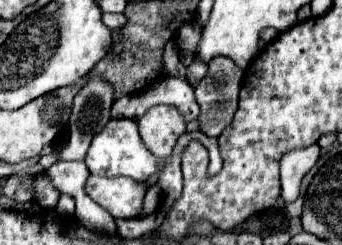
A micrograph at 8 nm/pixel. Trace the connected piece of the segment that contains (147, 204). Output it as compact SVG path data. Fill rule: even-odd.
M158 185L149 187L143 201L141 217L145 217L147 214L151 214L151 212L156 210L160 202L161 194L162 191Z

